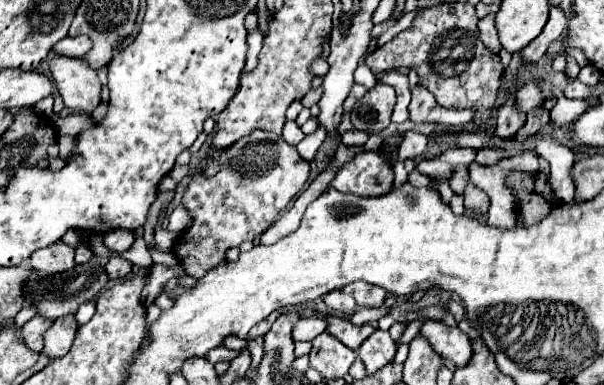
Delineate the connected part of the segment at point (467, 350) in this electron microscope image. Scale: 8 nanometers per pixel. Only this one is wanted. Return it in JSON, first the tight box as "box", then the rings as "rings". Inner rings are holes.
{"box":[420,321,472,367],"rings":[[[426,321],[420,331],[430,341],[434,351],[444,359],[454,361],[458,367],[464,367],[470,361],[472,339],[458,327],[448,327],[438,321]]]}

